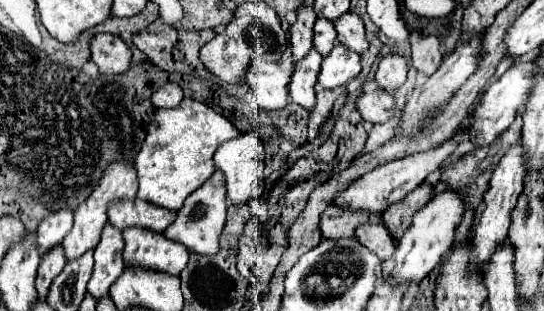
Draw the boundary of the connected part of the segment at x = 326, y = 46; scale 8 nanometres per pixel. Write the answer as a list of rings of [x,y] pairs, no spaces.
[[[316,19],[314,23],[314,49],[320,55],[328,55],[336,45],[336,29],[334,23],[328,19]]]

